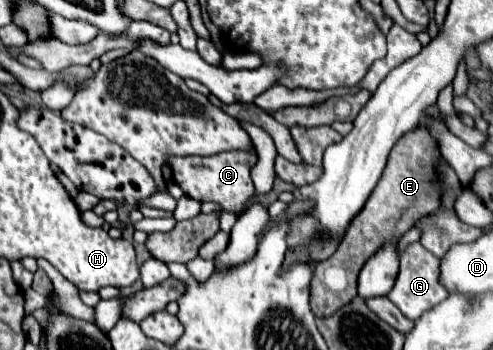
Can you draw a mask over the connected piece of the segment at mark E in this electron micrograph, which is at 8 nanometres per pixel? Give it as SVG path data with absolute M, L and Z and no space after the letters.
M424 124L406 132L392 148L384 174L372 190L364 208L350 222L338 250L324 262L316 264L312 278L310 304L316 316L330 316L334 310L350 302L356 292L356 278L364 262L388 240L408 232L414 222L440 208L440 184L436 176L436 162L442 158L438 142Z

